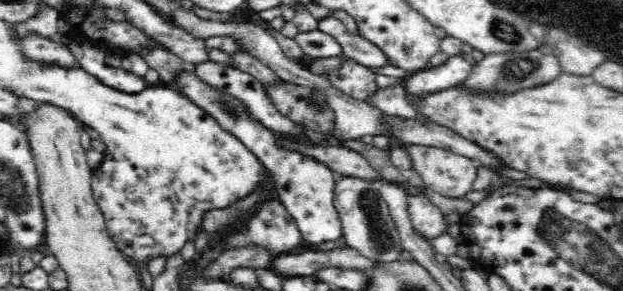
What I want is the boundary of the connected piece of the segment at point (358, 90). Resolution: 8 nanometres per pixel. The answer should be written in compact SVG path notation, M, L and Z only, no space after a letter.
M343 52L339 55L337 68L331 68L327 72L316 75L326 80L332 92L361 102L373 100L379 92L377 74L373 72L373 69Z

